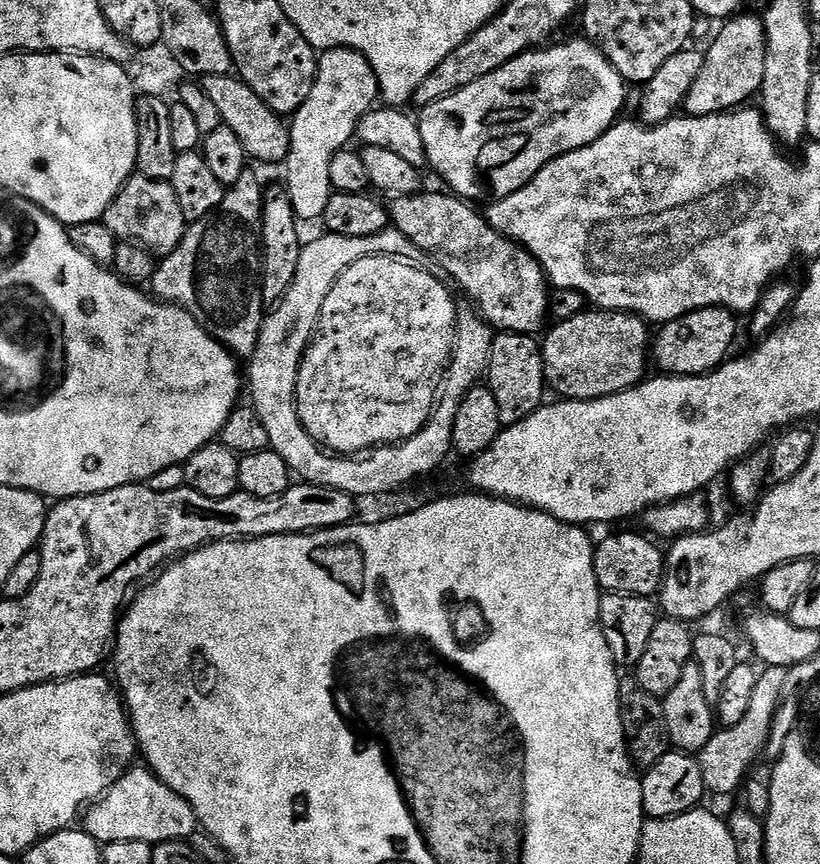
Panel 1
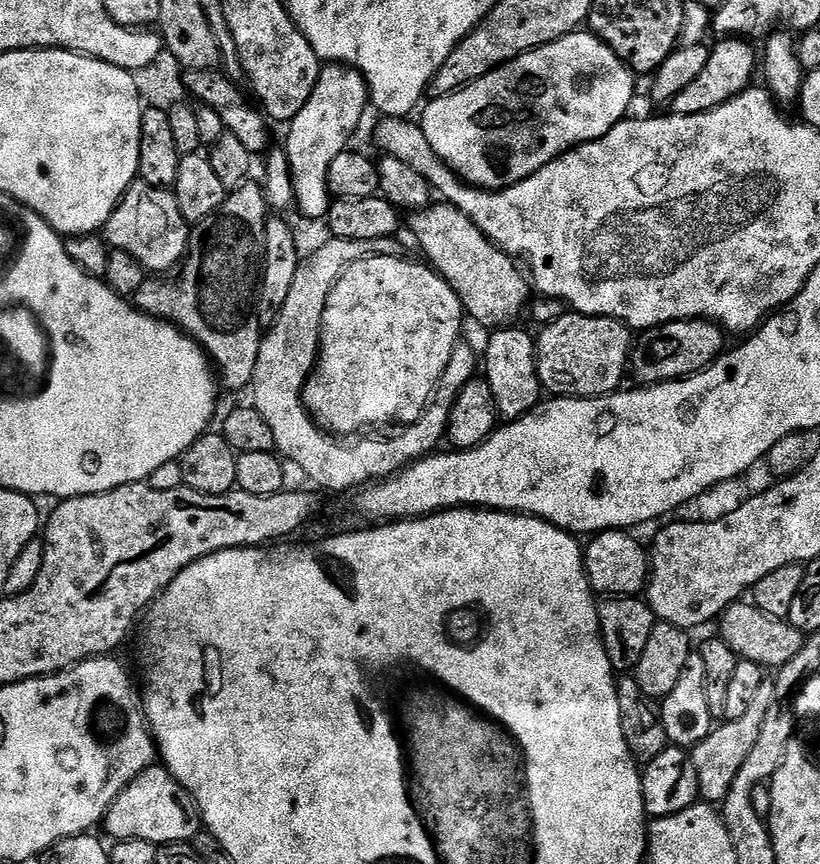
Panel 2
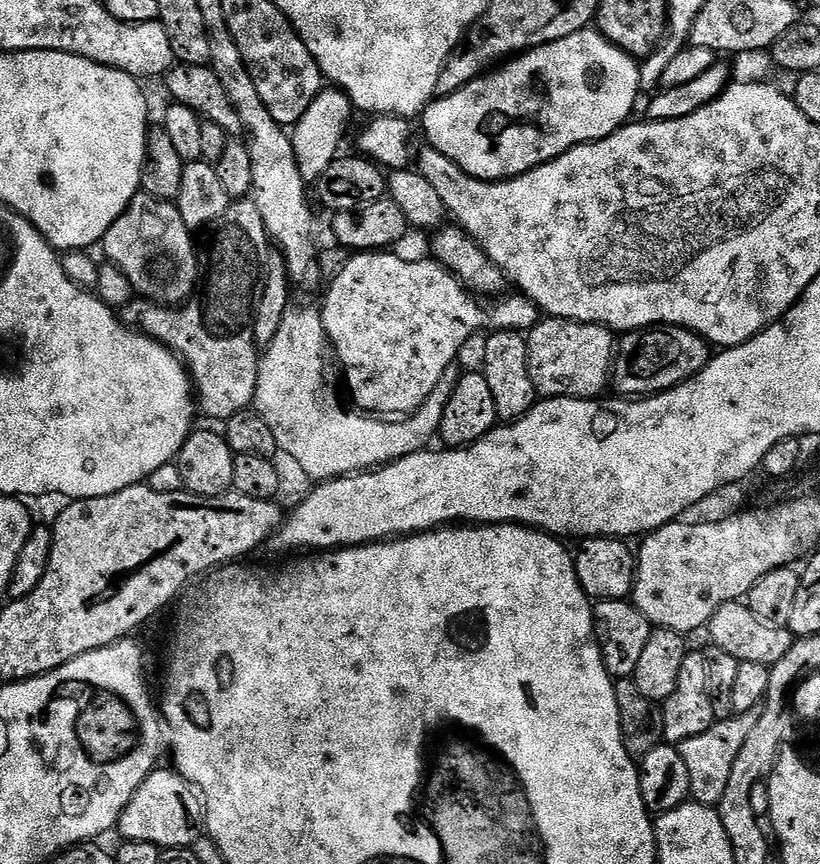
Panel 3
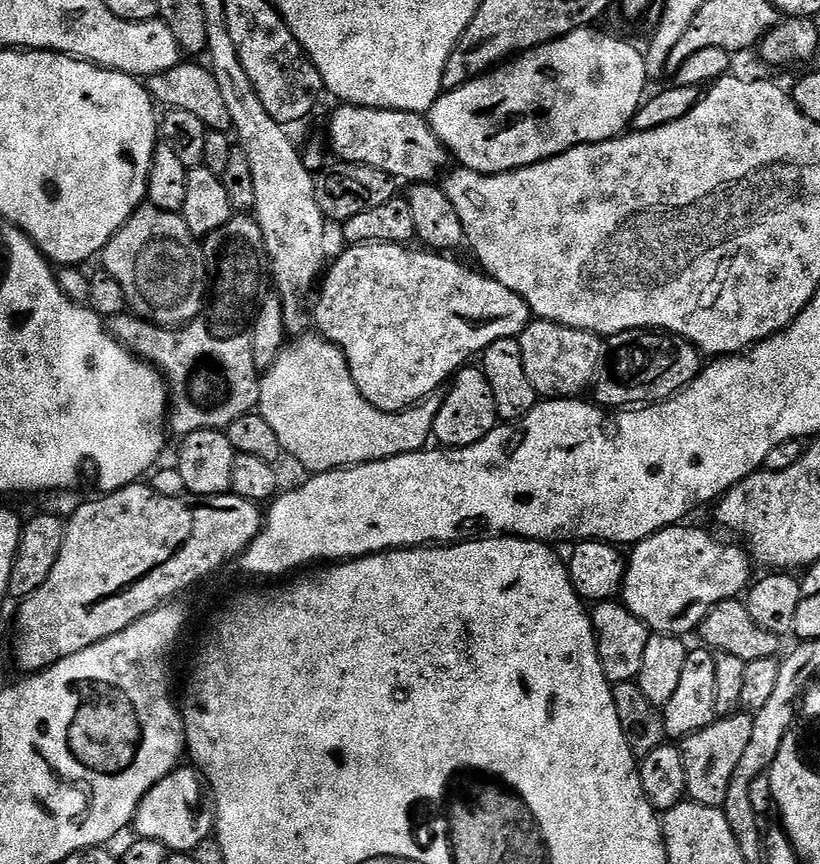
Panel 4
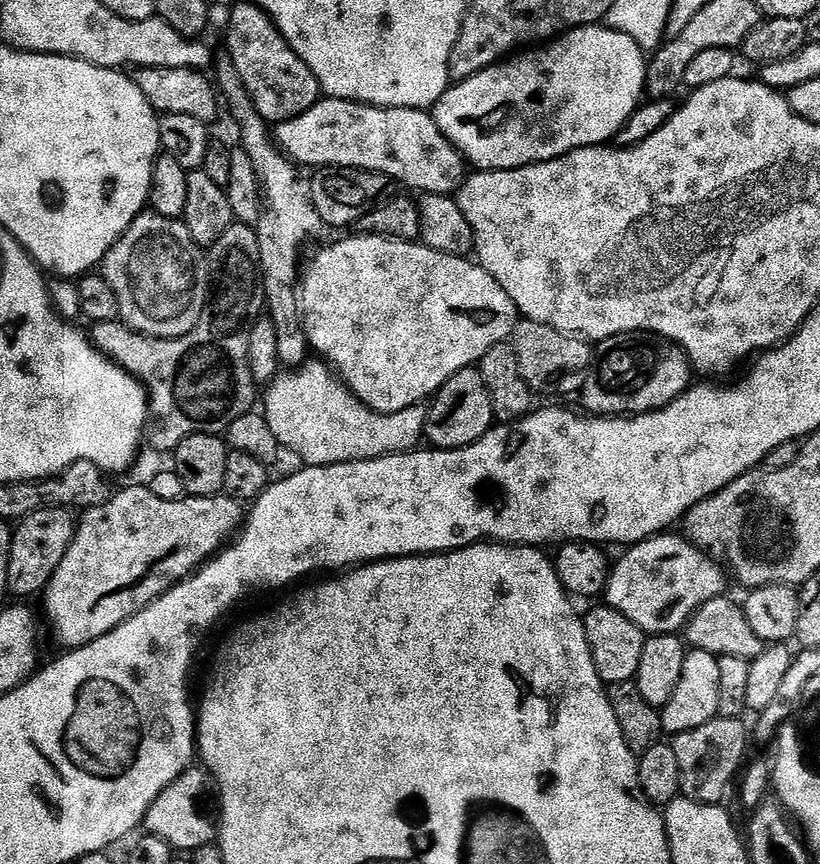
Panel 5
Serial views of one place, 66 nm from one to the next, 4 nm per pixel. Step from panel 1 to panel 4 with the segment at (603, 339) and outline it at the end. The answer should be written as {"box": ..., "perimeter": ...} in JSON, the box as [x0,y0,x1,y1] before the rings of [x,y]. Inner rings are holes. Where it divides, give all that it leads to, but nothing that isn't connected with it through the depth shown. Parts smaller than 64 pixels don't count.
{"box":[518,319,605,398],"perimeter":[[[533,319],[518,339],[522,346],[522,366],[526,366],[526,378],[530,378],[530,386],[534,386],[536,395],[540,398],[572,398],[583,393],[580,391],[595,381],[596,374],[604,363],[605,341],[586,330],[562,326],[549,320]]]}

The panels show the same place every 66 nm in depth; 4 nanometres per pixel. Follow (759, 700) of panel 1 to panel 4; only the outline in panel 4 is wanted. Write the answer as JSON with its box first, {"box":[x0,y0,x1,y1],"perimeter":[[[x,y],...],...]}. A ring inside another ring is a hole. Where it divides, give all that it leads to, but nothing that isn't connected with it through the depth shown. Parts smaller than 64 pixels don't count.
{"box":[679,710,754,809],"perimeter":[[[741,710],[735,716],[717,718],[706,730],[684,737],[679,745],[682,762],[686,765],[687,799],[694,804],[723,809],[726,802],[726,790],[730,790],[730,778],[738,762],[742,762],[742,753],[750,746],[750,737],[754,735],[754,722],[749,713]]]}

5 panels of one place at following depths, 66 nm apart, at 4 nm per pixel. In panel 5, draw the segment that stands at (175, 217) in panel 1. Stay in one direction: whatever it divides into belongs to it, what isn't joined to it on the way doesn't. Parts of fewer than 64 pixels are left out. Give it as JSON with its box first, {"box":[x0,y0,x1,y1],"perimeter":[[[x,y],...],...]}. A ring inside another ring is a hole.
{"box":[102,210,212,338],"perimeter":[[[151,210],[140,213],[138,218],[114,242],[114,246],[104,256],[102,274],[110,286],[114,286],[114,294],[118,294],[120,319],[125,324],[147,336],[158,338],[178,338],[194,330],[196,323],[202,318],[204,307],[208,304],[212,272],[208,269],[208,254],[190,234],[183,220],[162,218],[162,214]]]}

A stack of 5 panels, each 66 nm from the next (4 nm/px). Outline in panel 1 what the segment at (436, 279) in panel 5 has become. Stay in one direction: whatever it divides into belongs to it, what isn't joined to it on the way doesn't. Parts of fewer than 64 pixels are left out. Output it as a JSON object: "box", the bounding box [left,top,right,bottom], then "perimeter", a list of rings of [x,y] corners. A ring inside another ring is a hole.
{"box":[296,256,458,454],"perimeter":[[[385,256],[362,258],[354,262],[354,266],[347,268],[338,278],[338,282],[334,282],[330,294],[326,294],[326,302],[322,302],[322,314],[316,324],[316,332],[312,335],[312,340],[308,344],[308,349],[304,351],[300,363],[300,373],[296,383],[296,409],[304,429],[329,453],[364,454],[381,446],[398,445],[404,440],[409,440],[414,434],[418,434],[418,430],[422,430],[422,426],[426,426],[426,422],[432,416],[440,391],[440,382],[444,379],[444,373],[448,371],[449,360],[452,359],[452,346],[456,342],[458,319],[458,304],[452,301],[452,296],[448,293],[449,285],[443,279],[435,280],[432,274],[431,271],[415,268],[394,258]]]}

